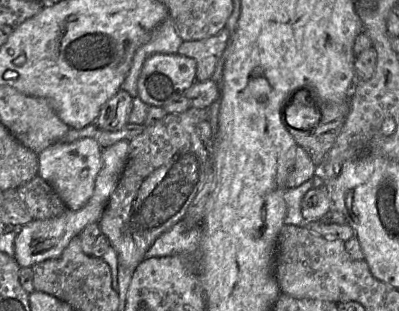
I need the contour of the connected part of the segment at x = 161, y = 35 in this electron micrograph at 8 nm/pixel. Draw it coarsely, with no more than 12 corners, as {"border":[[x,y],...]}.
{"border":[[172,18],[135,52],[121,88],[132,98],[145,60],[176,54],[182,42]]}

